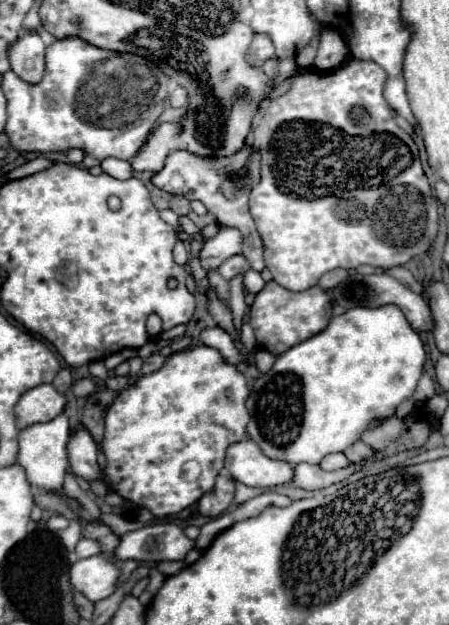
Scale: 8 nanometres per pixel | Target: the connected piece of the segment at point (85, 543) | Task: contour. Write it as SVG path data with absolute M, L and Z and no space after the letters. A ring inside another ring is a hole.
M81 539L73 551L73 557L75 559L83 559L83 557L91 557L91 555L99 555L101 549L97 545L97 541L93 539Z

